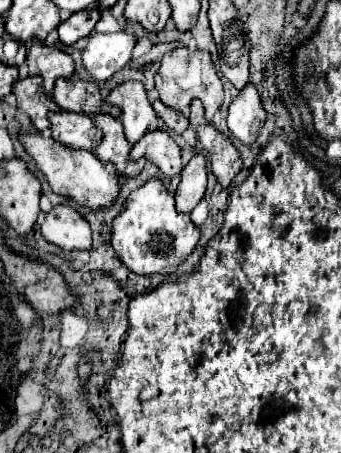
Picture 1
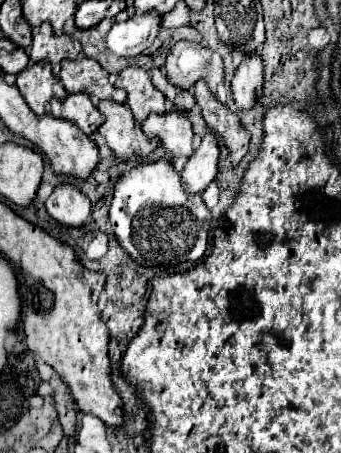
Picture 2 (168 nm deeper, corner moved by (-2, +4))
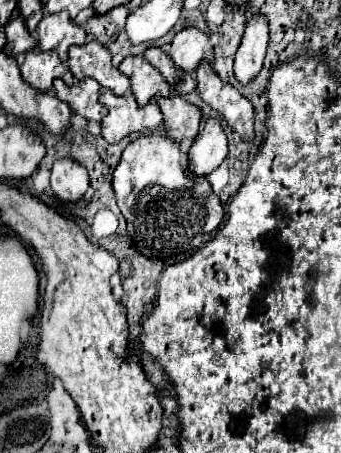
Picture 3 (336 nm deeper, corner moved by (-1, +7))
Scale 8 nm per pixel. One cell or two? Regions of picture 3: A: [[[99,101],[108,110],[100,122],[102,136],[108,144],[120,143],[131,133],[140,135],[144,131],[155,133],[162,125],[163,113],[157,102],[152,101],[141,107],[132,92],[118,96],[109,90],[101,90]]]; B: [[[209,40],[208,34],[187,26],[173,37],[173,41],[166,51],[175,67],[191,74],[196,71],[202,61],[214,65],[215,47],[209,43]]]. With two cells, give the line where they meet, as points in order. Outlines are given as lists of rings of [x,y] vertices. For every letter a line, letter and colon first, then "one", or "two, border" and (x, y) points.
A: one
B: one

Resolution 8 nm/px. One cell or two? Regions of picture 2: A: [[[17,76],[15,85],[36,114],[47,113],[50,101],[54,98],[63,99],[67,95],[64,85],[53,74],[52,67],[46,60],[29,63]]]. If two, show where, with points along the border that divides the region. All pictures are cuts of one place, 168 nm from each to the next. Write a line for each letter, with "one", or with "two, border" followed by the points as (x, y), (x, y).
A: one

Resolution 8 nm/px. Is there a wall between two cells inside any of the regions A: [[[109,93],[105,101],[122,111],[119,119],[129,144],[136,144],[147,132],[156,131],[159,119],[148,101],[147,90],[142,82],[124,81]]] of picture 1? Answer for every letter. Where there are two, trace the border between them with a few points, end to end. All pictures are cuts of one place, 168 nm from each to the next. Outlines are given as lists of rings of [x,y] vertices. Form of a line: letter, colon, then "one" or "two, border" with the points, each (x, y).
A: one

